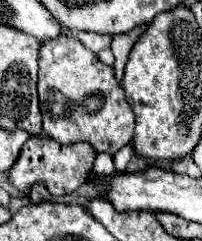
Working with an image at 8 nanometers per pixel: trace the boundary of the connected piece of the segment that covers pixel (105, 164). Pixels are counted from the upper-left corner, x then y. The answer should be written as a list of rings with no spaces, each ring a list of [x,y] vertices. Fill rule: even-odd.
[[[96,155],[94,159],[94,167],[92,167],[92,173],[94,175],[100,175],[100,177],[110,177],[114,173],[114,165],[112,165],[112,157],[110,155]]]

